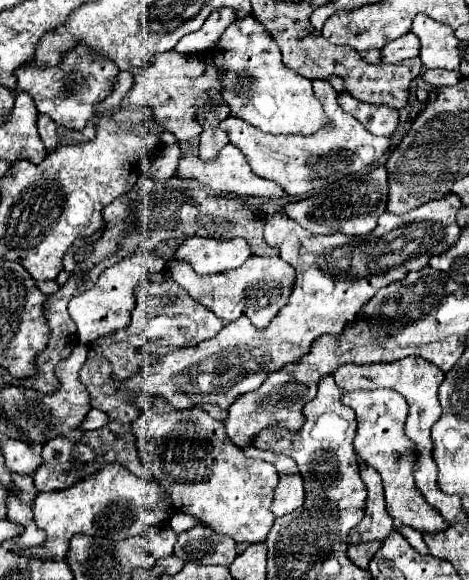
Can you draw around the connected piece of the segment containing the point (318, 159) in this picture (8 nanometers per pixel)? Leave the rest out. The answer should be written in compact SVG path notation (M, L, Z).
M318 80L312 82L312 88L316 98L324 100L322 104L326 106L326 114L332 118L332 128L320 130L312 136L270 136L234 116L228 116L220 124L220 128L230 136L230 142L244 152L250 168L258 176L274 180L286 190L286 194L298 198L312 194L314 190L328 188L334 180L340 178L340 174L362 172L390 150L390 138L370 134L358 120L354 120L338 106L338 92L330 82Z

